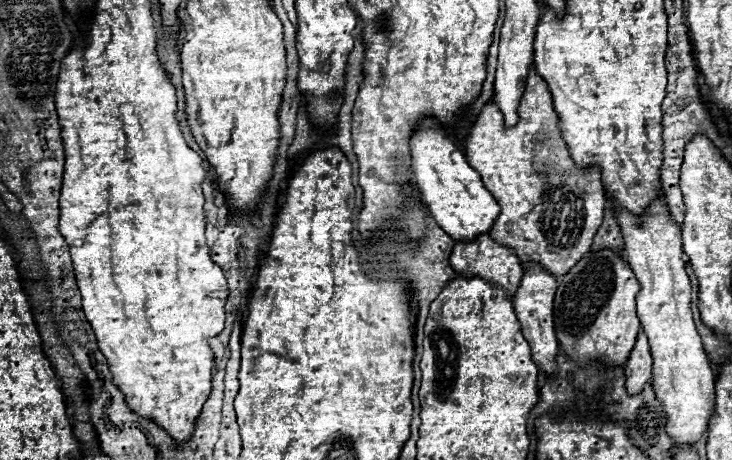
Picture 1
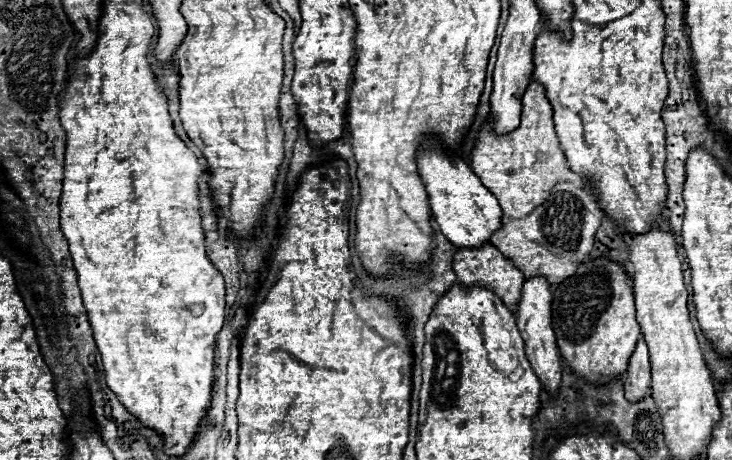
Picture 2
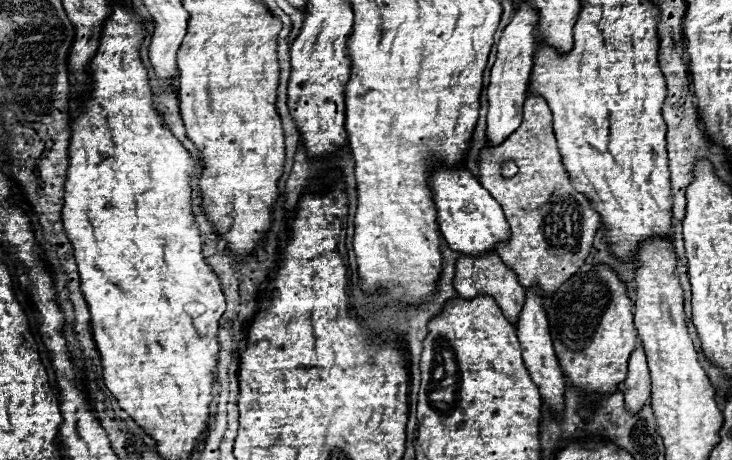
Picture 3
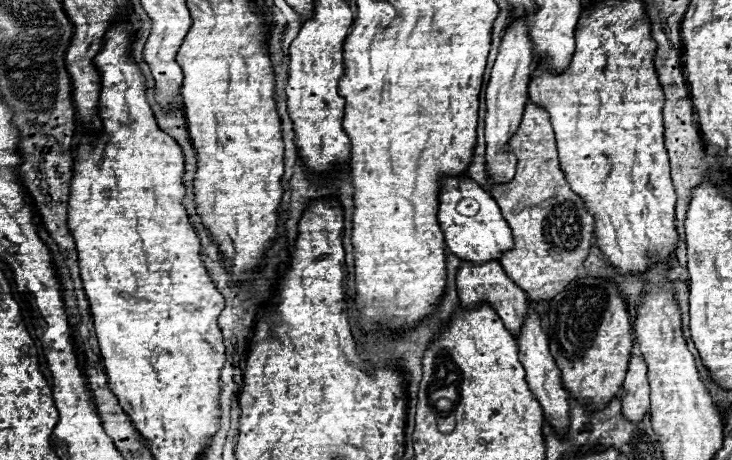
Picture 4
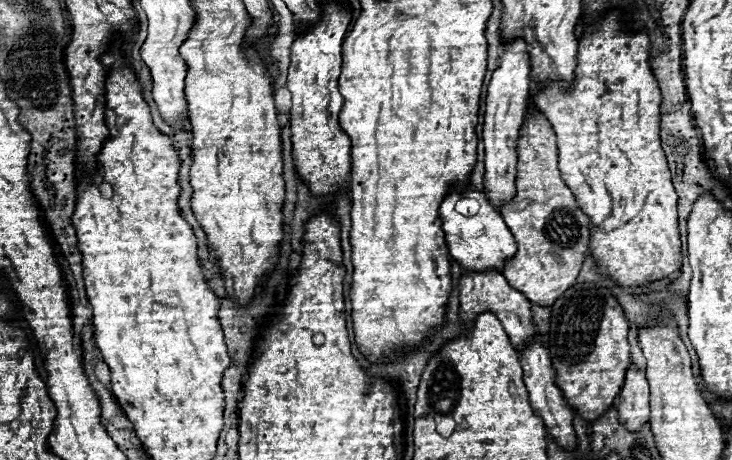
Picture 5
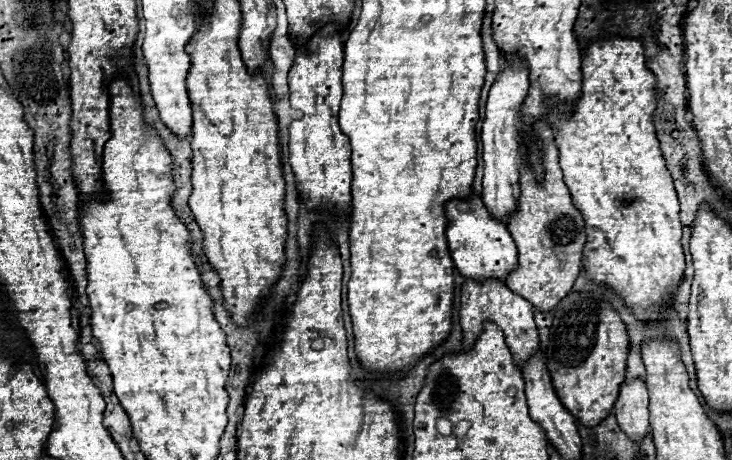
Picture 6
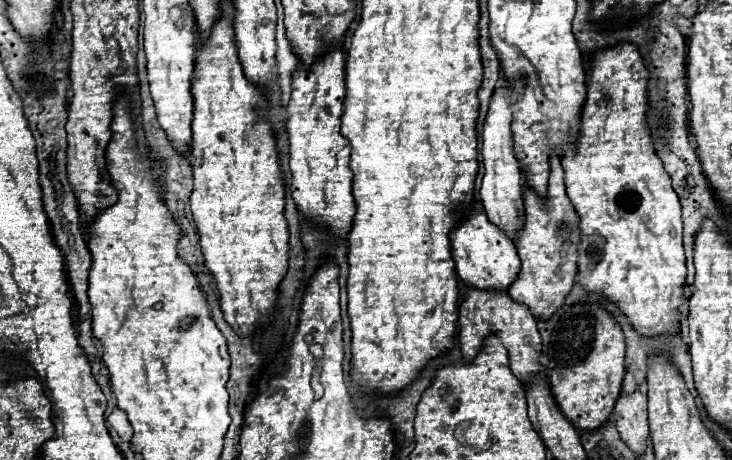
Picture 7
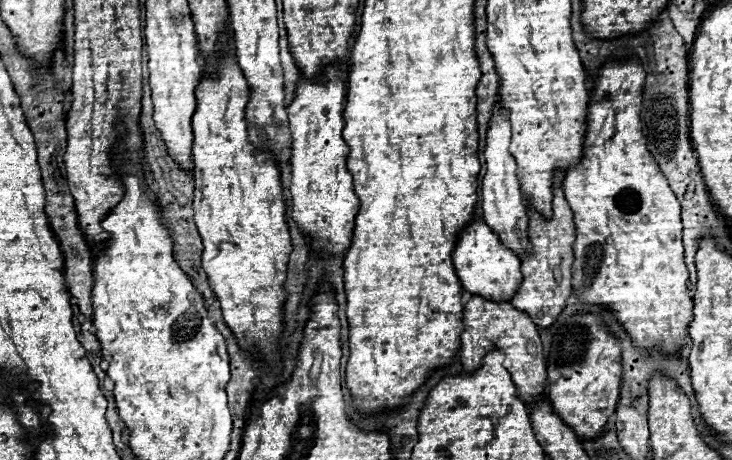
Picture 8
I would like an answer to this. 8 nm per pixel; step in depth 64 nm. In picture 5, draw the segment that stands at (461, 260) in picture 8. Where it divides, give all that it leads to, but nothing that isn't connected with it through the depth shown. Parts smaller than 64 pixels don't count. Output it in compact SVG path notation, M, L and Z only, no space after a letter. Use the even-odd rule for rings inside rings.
M470 186L464 192L450 192L450 196L444 198L440 206L442 216L442 228L446 232L446 242L450 256L460 264L460 268L466 270L504 270L506 260L510 260L516 254L516 240L512 238L508 226L504 224L502 216L494 210L494 206L486 200L486 196L478 190L472 190ZM460 198L474 198L480 202L480 210L474 216L462 216L454 210L454 204Z

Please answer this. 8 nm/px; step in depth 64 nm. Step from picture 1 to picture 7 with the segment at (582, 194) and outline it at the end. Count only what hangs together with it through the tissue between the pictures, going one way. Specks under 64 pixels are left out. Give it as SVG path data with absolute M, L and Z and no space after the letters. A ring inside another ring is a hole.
M550 158L550 182L548 196L538 198L532 190L524 188L524 208L526 222L518 232L518 256L522 260L522 270L518 280L508 288L508 294L530 308L536 320L550 320L552 314L564 304L564 298L570 294L576 276L576 258L580 228L578 216L572 208L566 190L564 190L564 170L558 162L560 158Z

